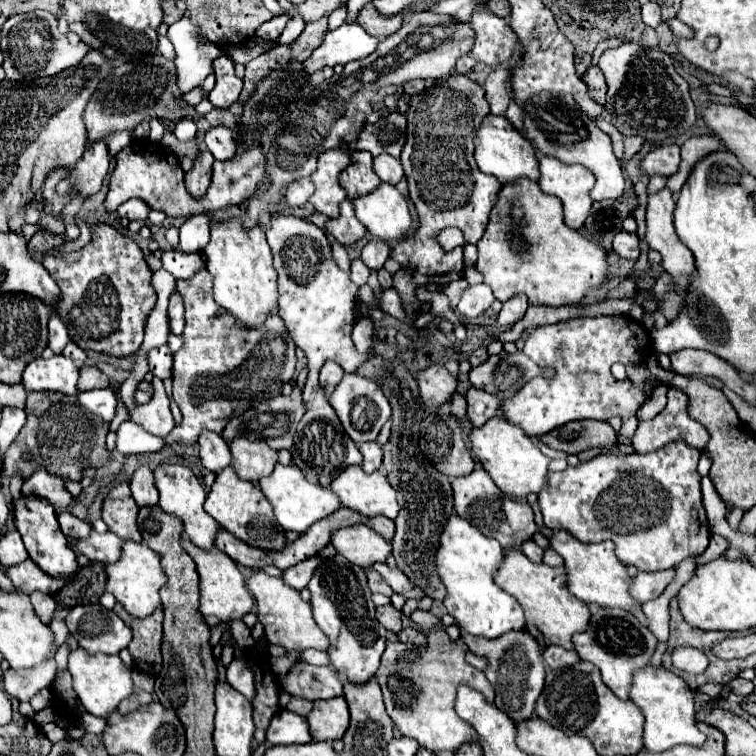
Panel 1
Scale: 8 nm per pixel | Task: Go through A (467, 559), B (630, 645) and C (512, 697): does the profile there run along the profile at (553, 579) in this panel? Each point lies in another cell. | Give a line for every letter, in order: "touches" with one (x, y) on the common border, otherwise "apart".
A: touches (509, 593)
B: touches (581, 631)
C: touches (533, 637)

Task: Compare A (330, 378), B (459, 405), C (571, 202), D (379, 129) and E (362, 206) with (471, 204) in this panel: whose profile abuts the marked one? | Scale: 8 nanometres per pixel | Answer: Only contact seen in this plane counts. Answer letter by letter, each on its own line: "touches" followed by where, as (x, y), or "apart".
A: apart
B: apart
C: apart
D: touches (405, 135)
E: touches (408, 236)

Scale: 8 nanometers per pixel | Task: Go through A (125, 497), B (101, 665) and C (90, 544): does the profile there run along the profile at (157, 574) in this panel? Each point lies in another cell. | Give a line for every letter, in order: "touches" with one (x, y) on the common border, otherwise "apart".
A: touches (133, 540)
B: apart
C: touches (119, 557)

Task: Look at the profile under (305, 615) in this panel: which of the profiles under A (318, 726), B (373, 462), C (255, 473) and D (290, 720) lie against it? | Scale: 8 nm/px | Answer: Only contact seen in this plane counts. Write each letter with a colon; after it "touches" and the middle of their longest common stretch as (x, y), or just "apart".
A: apart
B: apart
C: apart
D: apart

